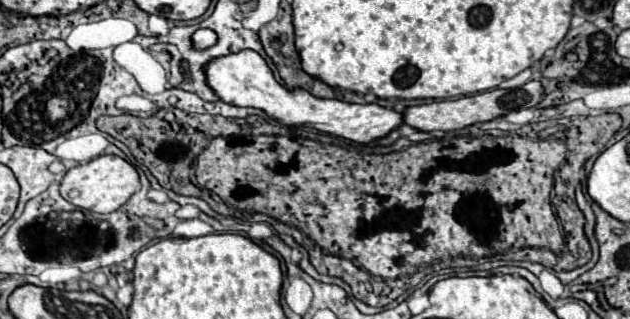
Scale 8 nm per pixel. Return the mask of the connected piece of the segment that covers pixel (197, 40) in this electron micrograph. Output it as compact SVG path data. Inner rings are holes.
M199 28L199 30L193 32L191 42L193 42L193 48L205 50L205 48L211 48L213 44L217 44L217 34L209 28Z

